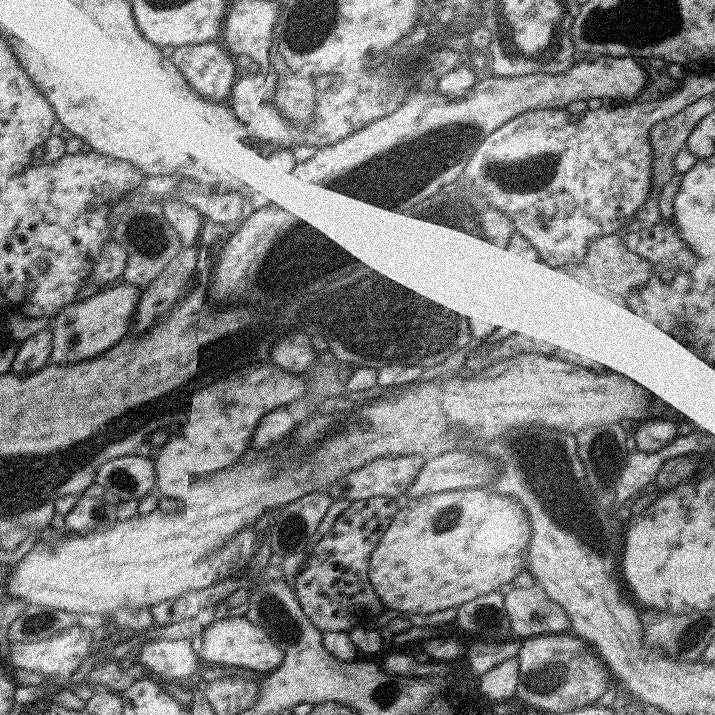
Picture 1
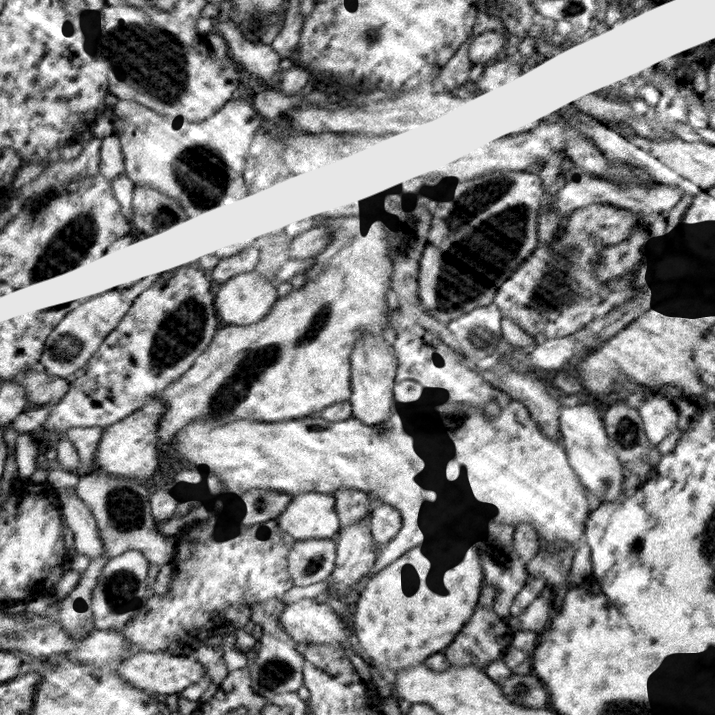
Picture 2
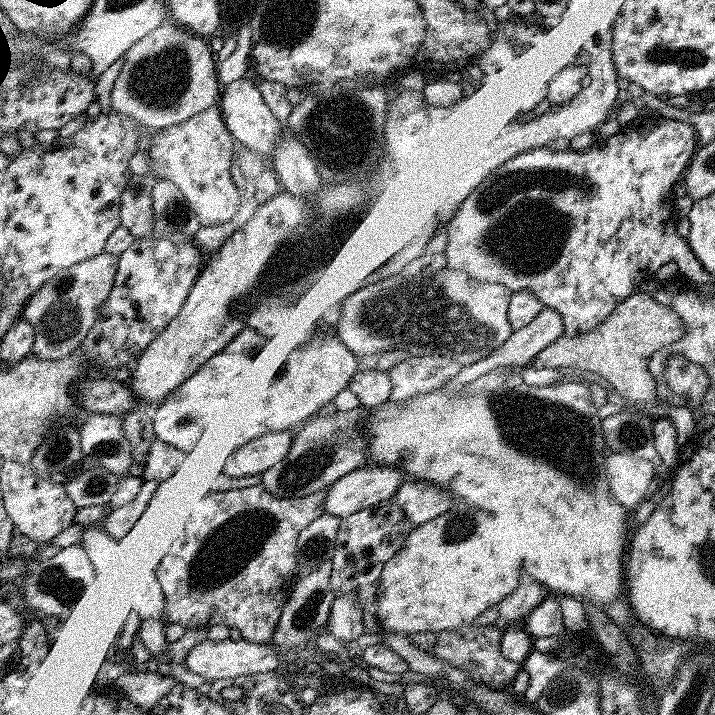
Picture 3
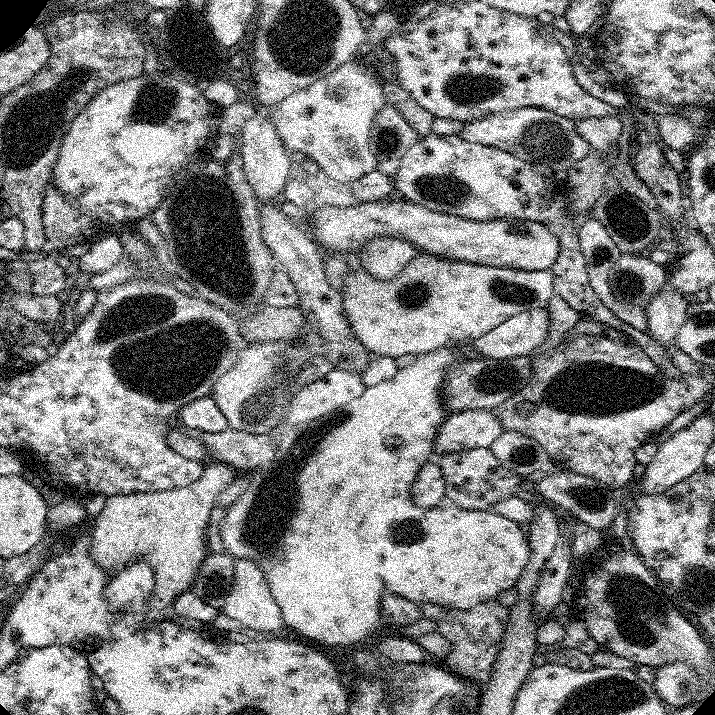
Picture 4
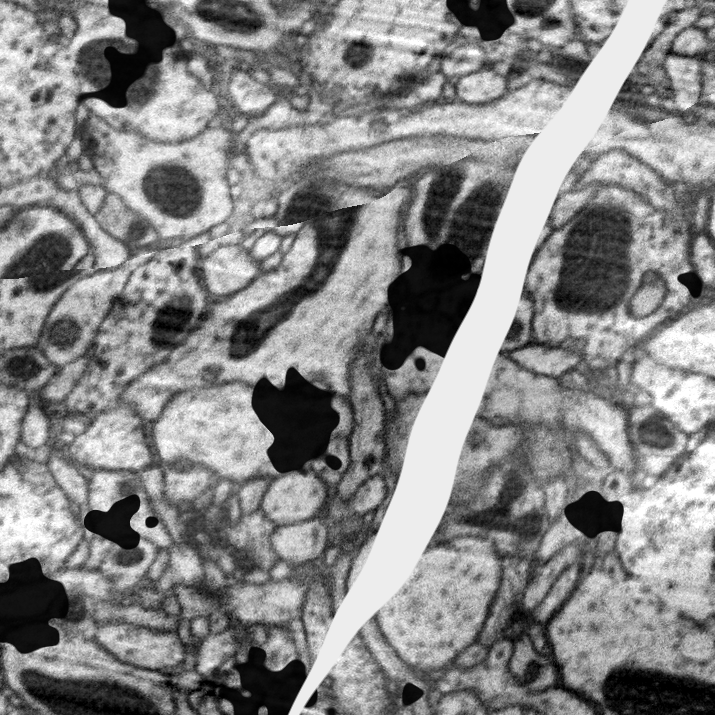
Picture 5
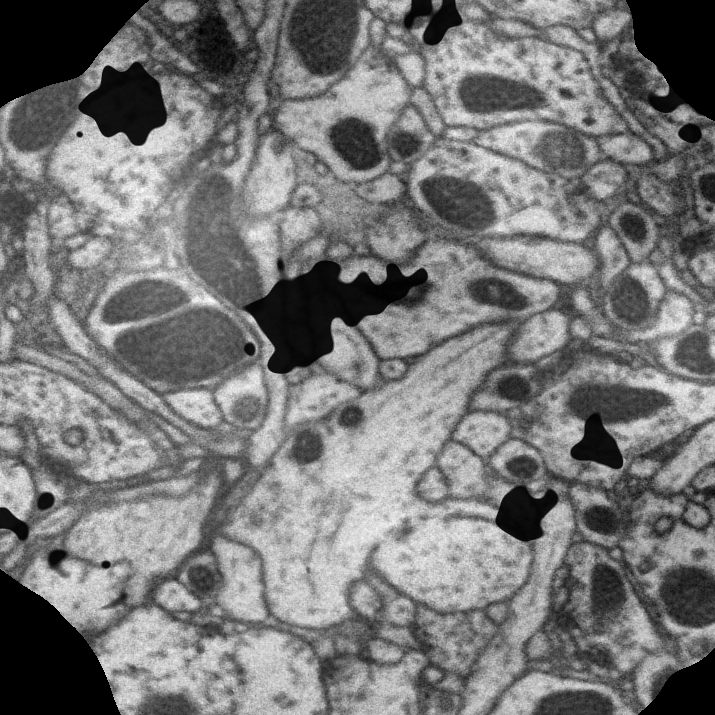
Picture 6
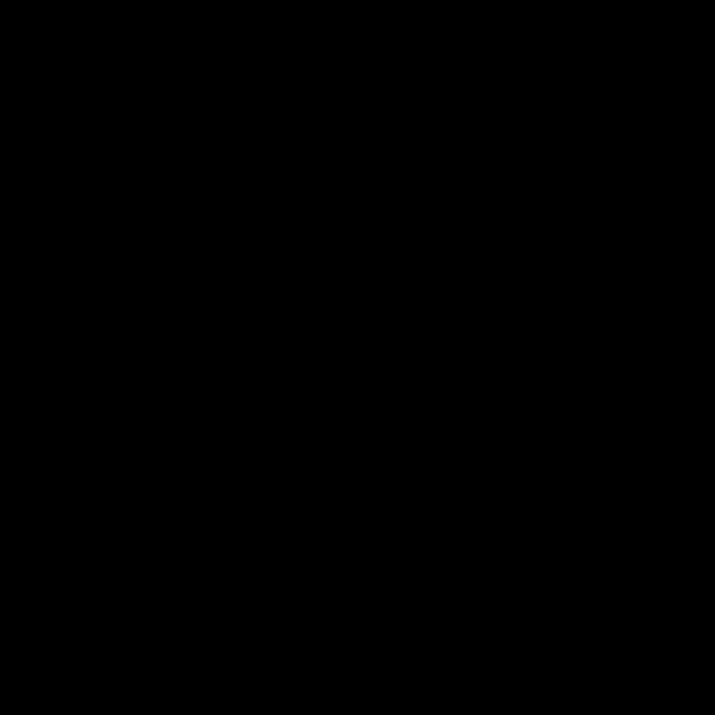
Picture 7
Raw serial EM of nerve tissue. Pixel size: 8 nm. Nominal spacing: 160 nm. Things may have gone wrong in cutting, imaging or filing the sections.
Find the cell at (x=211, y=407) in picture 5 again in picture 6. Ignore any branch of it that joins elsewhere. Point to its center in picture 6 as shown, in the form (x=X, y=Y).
(x=326, y=501)

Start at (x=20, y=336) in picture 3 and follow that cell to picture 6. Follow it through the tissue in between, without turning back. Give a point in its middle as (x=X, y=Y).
(x=624, y=149)

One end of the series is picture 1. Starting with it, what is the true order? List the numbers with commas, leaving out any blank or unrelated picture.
1, 3, 4, 6, 2, 5

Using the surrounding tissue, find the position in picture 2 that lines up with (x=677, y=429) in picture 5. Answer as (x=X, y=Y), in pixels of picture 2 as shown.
(x=652, y=436)

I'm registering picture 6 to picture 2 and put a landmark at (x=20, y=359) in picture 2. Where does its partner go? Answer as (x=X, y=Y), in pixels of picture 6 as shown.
(x=607, y=129)

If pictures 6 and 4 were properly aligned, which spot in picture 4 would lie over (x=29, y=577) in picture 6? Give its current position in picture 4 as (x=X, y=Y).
(x=40, y=593)

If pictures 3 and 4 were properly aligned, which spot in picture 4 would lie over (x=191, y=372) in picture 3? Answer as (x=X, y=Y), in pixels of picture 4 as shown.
(x=484, y=262)

